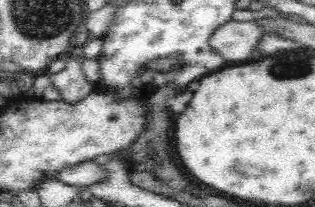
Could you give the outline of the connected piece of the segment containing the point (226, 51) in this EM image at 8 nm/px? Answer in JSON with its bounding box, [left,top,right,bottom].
[208,20,262,63]

